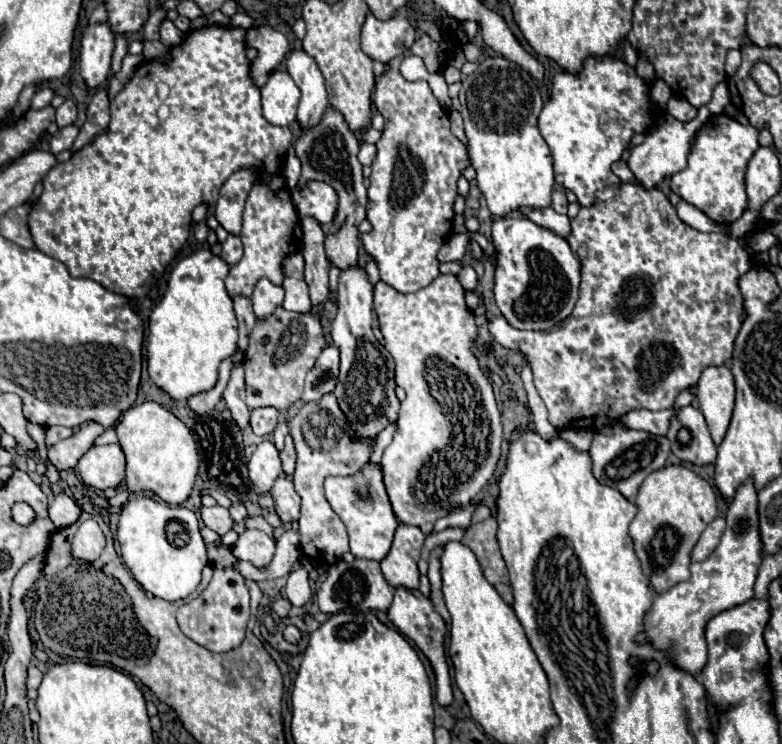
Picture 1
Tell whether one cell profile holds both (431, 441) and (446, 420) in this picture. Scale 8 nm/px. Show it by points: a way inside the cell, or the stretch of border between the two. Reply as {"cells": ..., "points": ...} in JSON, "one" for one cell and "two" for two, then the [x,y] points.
{"cells":"one","points":[[441,431]]}

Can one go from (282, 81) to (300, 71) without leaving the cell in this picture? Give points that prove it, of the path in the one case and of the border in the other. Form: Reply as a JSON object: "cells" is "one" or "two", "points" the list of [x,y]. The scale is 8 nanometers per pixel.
{"cells":"two","points":[[283,67],[285,71],[288,71],[288,74],[292,76],[294,82],[298,85],[298,88],[301,92],[300,103],[297,111],[296,124]]}

